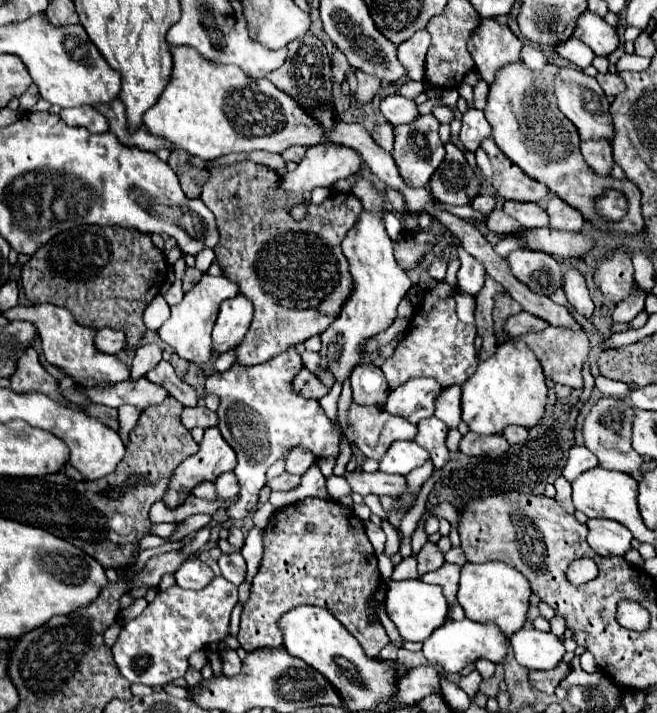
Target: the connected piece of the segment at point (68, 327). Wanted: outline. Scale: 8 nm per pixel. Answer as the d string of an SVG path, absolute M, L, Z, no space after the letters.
M30 304L30 306L16 306L8 312L2 312L8 320L28 320L36 324L38 334L42 338L42 350L48 360L48 364L60 368L66 376L74 378L78 386L82 388L92 388L96 384L116 384L124 382L130 376L128 366L112 354L104 354L96 348L94 344L94 334L96 330L90 326L82 326L74 320L74 316L64 310L62 306L52 306L52 304Z

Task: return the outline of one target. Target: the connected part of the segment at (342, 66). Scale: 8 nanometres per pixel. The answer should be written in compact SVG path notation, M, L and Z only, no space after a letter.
M336 50L332 54L332 82L342 84L344 76L346 76L346 70L350 70L350 66L346 62L346 56L340 50Z

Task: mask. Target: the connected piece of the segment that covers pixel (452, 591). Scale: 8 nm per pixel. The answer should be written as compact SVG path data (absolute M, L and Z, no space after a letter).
M444 562L438 570L434 572L428 572L422 576L424 582L428 584L438 584L442 586L442 592L448 600L448 606L452 608L454 602L456 602L456 590L458 590L458 578L460 578L460 566L458 564L450 564L450 562Z

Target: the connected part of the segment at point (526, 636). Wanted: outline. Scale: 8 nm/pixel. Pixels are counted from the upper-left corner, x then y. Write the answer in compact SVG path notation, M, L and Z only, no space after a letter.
M522 628L508 640L514 648L516 662L528 670L552 670L566 654L562 640L552 632Z

